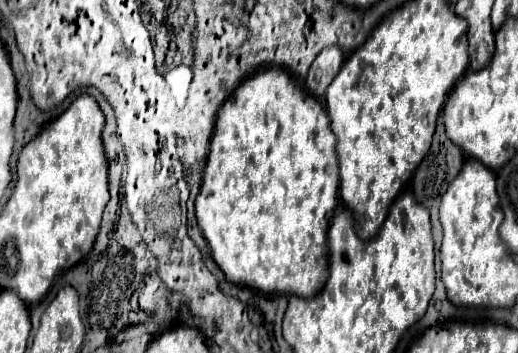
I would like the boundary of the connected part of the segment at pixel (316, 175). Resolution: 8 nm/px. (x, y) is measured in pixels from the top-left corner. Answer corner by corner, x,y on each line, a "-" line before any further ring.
272,67
250,75
222,105
202,189
196,197
196,217
226,281
296,297
312,297
324,289
324,281
328,281
328,225
338,205
340,183
334,145
326,111
284,69

